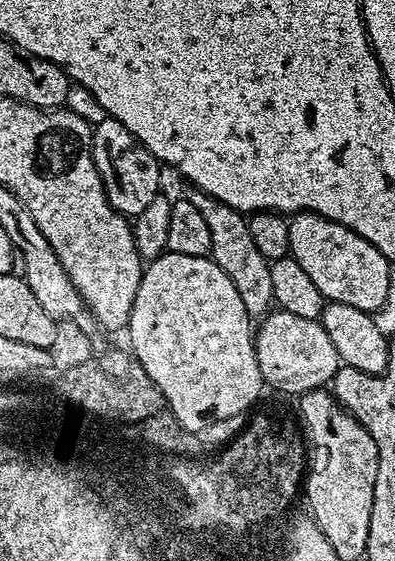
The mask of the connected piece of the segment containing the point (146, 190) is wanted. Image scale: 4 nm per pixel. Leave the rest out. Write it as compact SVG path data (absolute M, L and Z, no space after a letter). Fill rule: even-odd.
M106 117L104 123L93 126L93 130L92 155L110 205L127 219L138 217L140 211L160 195L158 184L163 172L160 162L114 117Z

